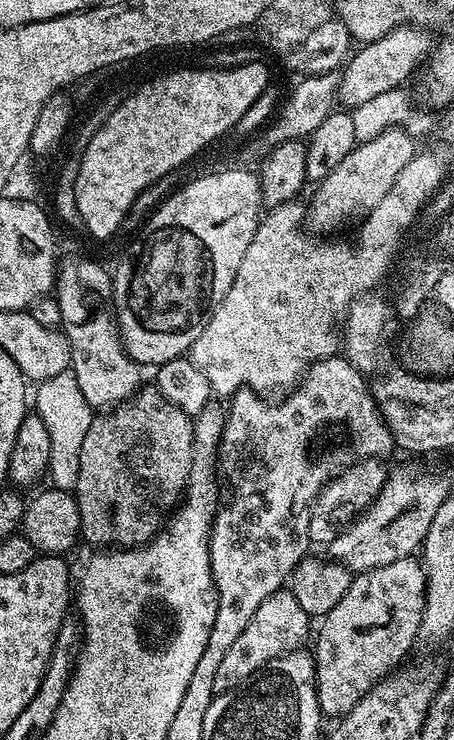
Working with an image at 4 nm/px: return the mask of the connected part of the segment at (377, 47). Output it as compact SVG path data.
M404 24L400 28L390 30L390 34L382 38L369 40L363 46L357 47L338 76L339 103L349 109L354 109L377 94L386 94L386 90L394 90L407 85L412 71L416 67L419 69L427 61L434 47L434 40L428 36L431 35L425 29Z

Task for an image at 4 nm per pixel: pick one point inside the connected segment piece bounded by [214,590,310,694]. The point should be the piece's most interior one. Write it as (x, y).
(279, 626)

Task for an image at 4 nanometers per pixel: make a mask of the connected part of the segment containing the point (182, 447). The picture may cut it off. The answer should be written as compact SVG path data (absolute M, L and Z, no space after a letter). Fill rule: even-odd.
M155 387L146 388L137 391L136 395L115 408L97 415L82 441L78 482L74 489L80 515L80 536L83 543L85 540L88 544L97 544L95 547L100 550L108 550L113 546L138 548L153 540L156 533L163 529L169 513L181 503L188 487L194 442L193 417L166 402Z

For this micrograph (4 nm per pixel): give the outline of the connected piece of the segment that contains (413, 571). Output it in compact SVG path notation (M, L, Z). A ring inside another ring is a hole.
M412 556L390 562L390 566L378 566L353 575L350 590L346 590L346 594L342 594L342 602L338 602L338 606L334 606L334 610L327 612L319 621L320 633L316 636L316 693L321 713L325 717L343 718L350 710L354 710L354 706L358 706L360 699L379 680L405 663L404 655L415 646L420 636L425 594L423 563Z

